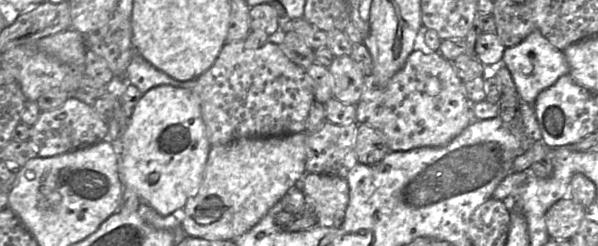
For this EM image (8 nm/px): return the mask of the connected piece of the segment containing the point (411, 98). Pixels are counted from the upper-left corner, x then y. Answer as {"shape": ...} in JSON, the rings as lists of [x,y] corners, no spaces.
{"shape":[[[419,47],[384,87],[368,85],[356,105],[356,123],[373,127],[390,151],[441,147],[470,125],[473,121],[471,107],[464,82],[458,77],[453,63],[438,51]]]}

